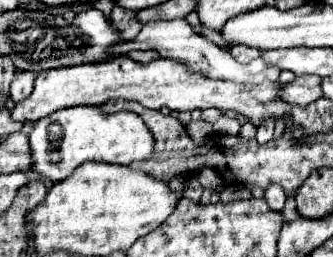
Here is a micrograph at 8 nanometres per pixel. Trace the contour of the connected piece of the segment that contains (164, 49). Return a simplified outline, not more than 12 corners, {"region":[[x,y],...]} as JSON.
{"region":[[186,19],[144,23],[132,49],[234,83],[278,81],[260,57],[236,63]]}

